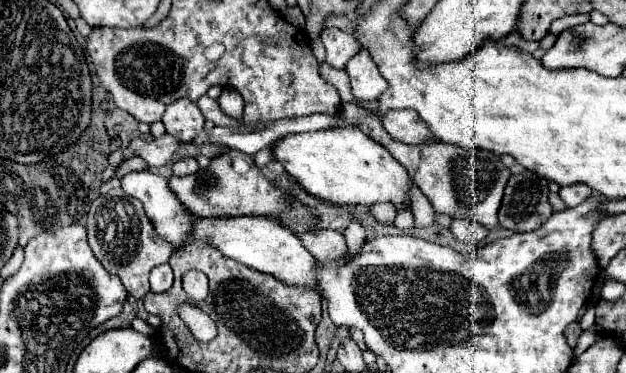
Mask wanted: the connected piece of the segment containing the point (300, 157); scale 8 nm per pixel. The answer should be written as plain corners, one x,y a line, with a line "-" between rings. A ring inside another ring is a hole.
359,126
287,134
277,142
273,154
311,196
329,204
373,206
379,202
391,202
397,212
409,208
411,178
407,170
389,156
385,146
369,138

